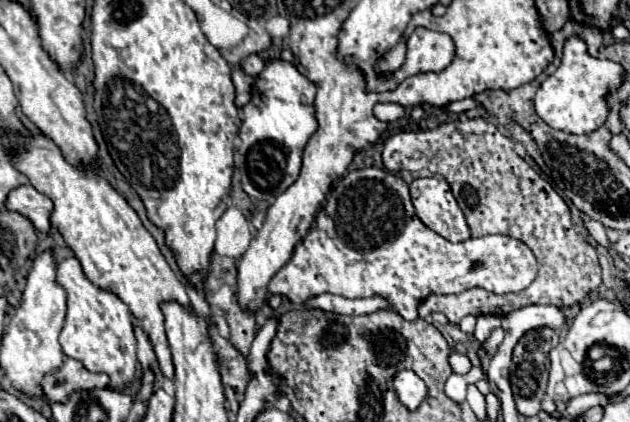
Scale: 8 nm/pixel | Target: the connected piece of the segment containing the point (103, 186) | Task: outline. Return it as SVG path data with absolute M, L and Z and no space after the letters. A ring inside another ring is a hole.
M32 135L24 143L28 147L28 153L18 163L18 169L30 179L36 191L52 199L52 225L60 231L66 245L82 263L86 277L94 285L98 285L98 289L106 289L118 295L132 309L132 319L148 335L162 375L174 379L174 365L168 349L168 339L164 335L164 317L160 303L176 301L182 307L190 307L184 283L178 281L178 277L162 257L154 237L144 229L136 211L112 189L112 185L98 171L86 171L84 167L70 165L62 157L58 145L54 145L54 141L44 135Z

